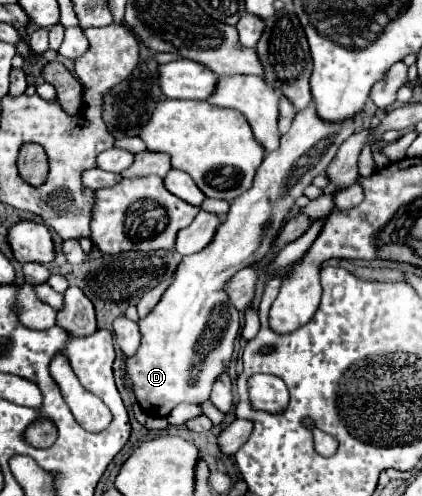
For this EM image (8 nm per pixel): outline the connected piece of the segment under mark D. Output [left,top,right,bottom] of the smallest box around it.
[125,104,355,416]

